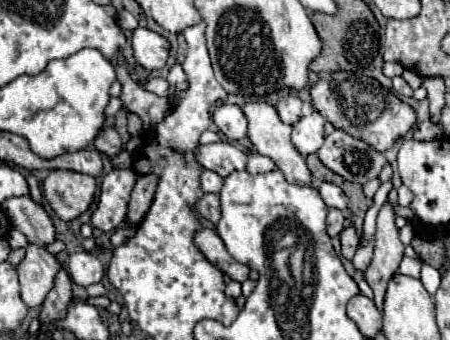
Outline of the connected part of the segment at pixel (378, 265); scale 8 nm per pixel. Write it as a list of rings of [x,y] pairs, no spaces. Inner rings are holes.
[[[391,202],[383,204],[377,216],[377,232],[375,232],[375,252],[373,260],[365,270],[365,280],[371,286],[375,298],[375,306],[383,308],[383,296],[391,276],[397,274],[399,264],[405,256],[405,246],[399,240],[399,228],[395,226],[395,208]]]

